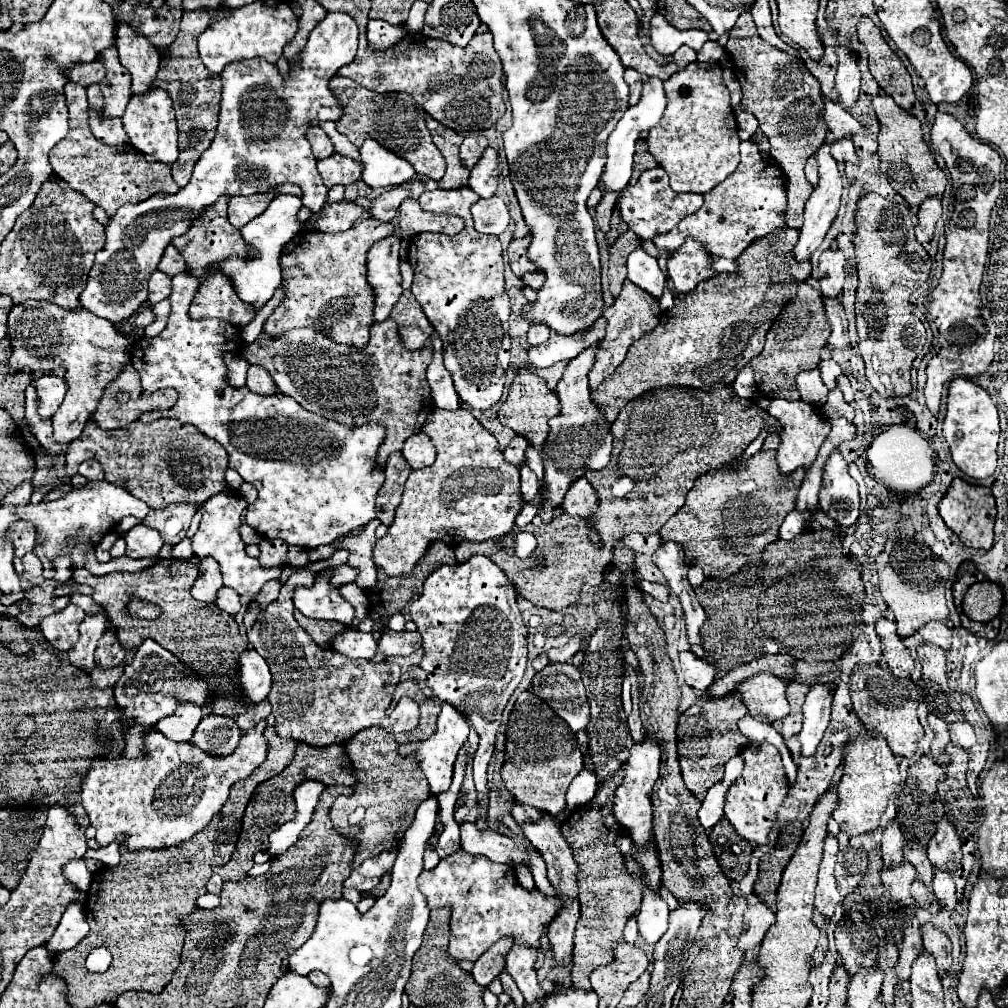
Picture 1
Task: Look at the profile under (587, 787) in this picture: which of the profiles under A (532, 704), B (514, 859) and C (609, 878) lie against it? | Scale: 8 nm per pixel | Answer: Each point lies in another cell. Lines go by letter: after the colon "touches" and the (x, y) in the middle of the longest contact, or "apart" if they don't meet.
A: touches (568, 787)
B: apart
C: touches (587, 802)

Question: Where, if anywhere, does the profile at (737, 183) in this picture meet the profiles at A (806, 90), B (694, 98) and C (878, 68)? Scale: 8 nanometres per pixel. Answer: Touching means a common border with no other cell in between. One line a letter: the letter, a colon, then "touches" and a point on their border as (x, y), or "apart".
A: touches (785, 185)
B: touches (730, 173)
C: apart

